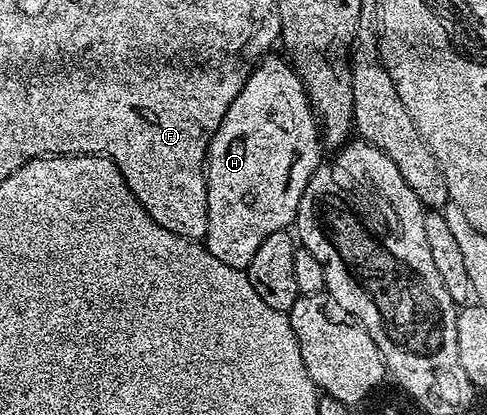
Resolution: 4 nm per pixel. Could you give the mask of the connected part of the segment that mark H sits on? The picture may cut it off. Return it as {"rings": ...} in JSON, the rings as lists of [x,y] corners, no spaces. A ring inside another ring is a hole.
{"rings":[[[267,56],[252,69],[207,145],[209,228],[205,245],[221,264],[246,271],[261,240],[294,223],[305,184],[321,161],[321,127],[286,57]]]}

